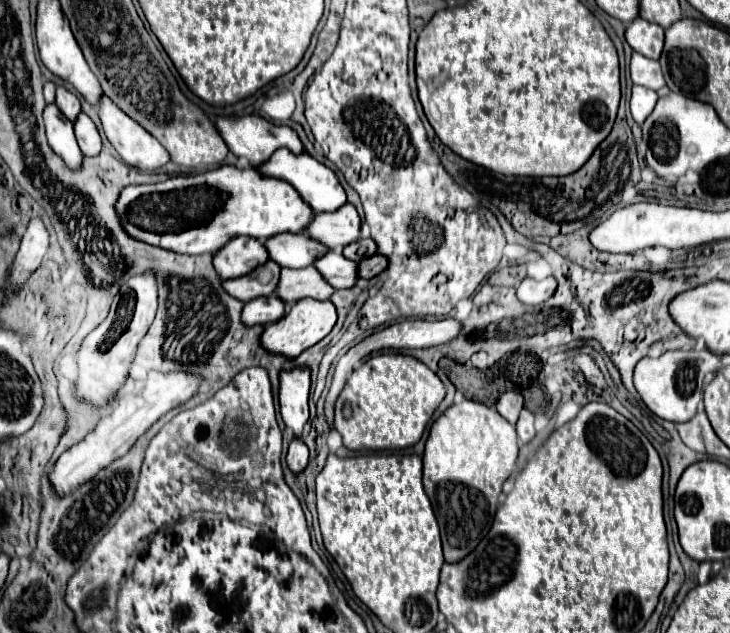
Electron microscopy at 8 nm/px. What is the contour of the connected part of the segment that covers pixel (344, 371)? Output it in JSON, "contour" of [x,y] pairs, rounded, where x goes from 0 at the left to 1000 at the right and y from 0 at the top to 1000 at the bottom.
{"contour":[[[570,504],[570,507],[548,507],[548,510],[540,510],[507,532],[501,532],[499,539],[488,542],[482,551],[477,551],[474,561],[466,564],[463,577],[460,577],[460,586],[458,586],[458,599],[455,599],[455,611],[452,611],[452,621],[449,621],[449,649],[447,649],[447,659],[449,665],[455,665],[455,649],[458,649],[458,630],[463,627],[463,621],[468,618],[477,592],[485,586],[485,580],[510,555],[521,555],[521,551],[578,551],[578,548],[595,548],[595,545],[603,545],[603,542],[614,542],[616,536],[622,536],[625,529],[630,526],[630,510],[625,504],[605,504],[605,507],[578,507],[578,504]]]}

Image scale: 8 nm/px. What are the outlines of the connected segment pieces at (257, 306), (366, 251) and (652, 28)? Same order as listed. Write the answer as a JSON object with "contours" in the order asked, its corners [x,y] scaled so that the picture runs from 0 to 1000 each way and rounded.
{"contours":[[[[367,466],[367,469],[345,472],[334,482],[332,510],[337,517],[367,513],[367,510],[375,510],[378,504],[384,504],[386,498],[389,498],[389,479],[378,466]]],[[[490,378],[488,384],[479,384],[471,390],[468,403],[485,415],[493,415],[501,406],[510,406],[515,400],[515,384],[510,378]]],[[[879,27],[868,30],[858,46],[860,71],[890,93],[904,93],[910,74],[910,46],[882,33]]]]}

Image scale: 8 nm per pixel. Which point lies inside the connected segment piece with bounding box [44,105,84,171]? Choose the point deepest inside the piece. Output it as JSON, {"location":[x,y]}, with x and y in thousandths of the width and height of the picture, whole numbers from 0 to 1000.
{"location":[82,212]}

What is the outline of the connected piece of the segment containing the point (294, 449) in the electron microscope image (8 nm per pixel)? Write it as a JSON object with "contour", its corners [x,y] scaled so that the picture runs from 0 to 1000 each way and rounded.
{"contour":[[[403,694],[397,700],[395,719],[392,719],[392,731],[395,731],[395,741],[403,750],[411,750],[419,741],[419,735],[422,735],[422,706],[416,703],[414,694]]]}

